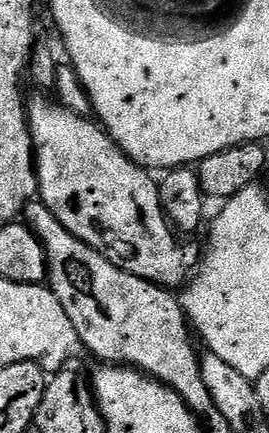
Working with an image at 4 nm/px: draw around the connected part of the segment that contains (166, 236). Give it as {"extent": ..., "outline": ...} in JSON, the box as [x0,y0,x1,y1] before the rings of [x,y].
{"extent":[27,95,202,291],"outline":[[[36,95],[27,102],[28,130],[32,132],[32,151],[36,166],[38,197],[44,206],[82,243],[94,247],[114,267],[130,271],[155,285],[162,285],[169,291],[176,291],[189,280],[202,256],[201,246],[179,245],[177,234],[168,224],[168,217],[160,202],[160,187],[157,178],[142,165],[136,165],[117,147],[107,129],[95,120],[80,117],[66,106]]]}

